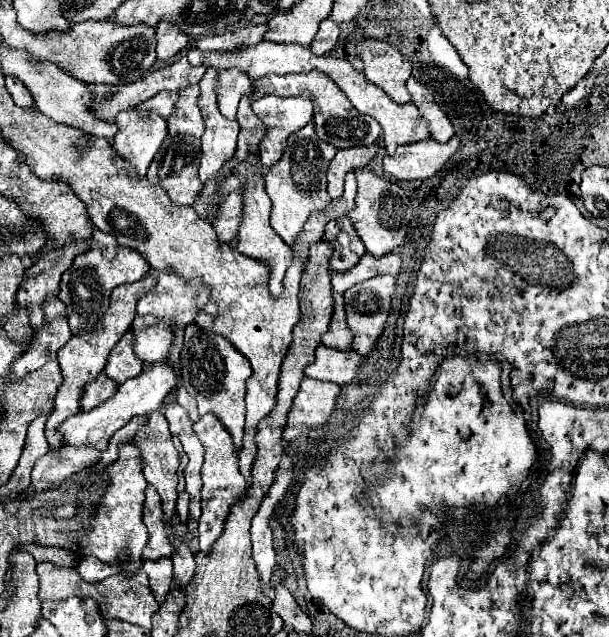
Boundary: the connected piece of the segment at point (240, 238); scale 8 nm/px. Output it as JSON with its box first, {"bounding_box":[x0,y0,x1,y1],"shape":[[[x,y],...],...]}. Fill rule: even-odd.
{"bounding_box":[237,177,293,297],"shape":[[[251,177],[247,183],[249,183],[249,187],[245,187],[245,219],[237,233],[237,251],[255,261],[261,261],[269,267],[269,293],[273,297],[279,297],[283,293],[285,271],[287,271],[287,267],[293,265],[293,251],[291,251],[291,247],[285,247],[285,243],[281,243],[281,237],[273,231],[273,227],[269,223],[271,201],[265,193],[263,181]]]}

